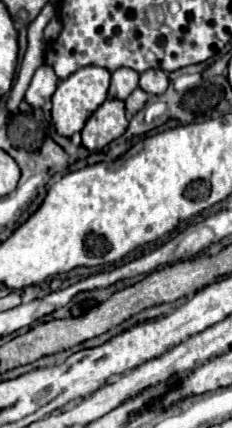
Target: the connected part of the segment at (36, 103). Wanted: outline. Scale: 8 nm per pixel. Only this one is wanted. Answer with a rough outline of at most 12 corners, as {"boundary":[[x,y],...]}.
{"boundary":[[44,64],[36,70],[24,100],[32,108],[50,102],[58,76]]}

